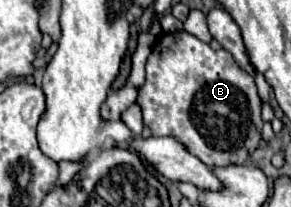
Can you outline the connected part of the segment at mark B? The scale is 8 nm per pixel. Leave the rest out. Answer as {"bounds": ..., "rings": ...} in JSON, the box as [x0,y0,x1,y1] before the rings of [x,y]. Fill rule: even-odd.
{"bounds":[138,32,262,166],"rings":[[[188,32],[162,34],[146,62],[146,84],[138,92],[138,102],[144,114],[144,124],[150,126],[152,136],[172,136],[190,154],[200,158],[206,166],[246,164],[250,154],[258,148],[262,136],[260,96],[254,78],[238,66],[228,50],[214,50],[206,42]]]}

